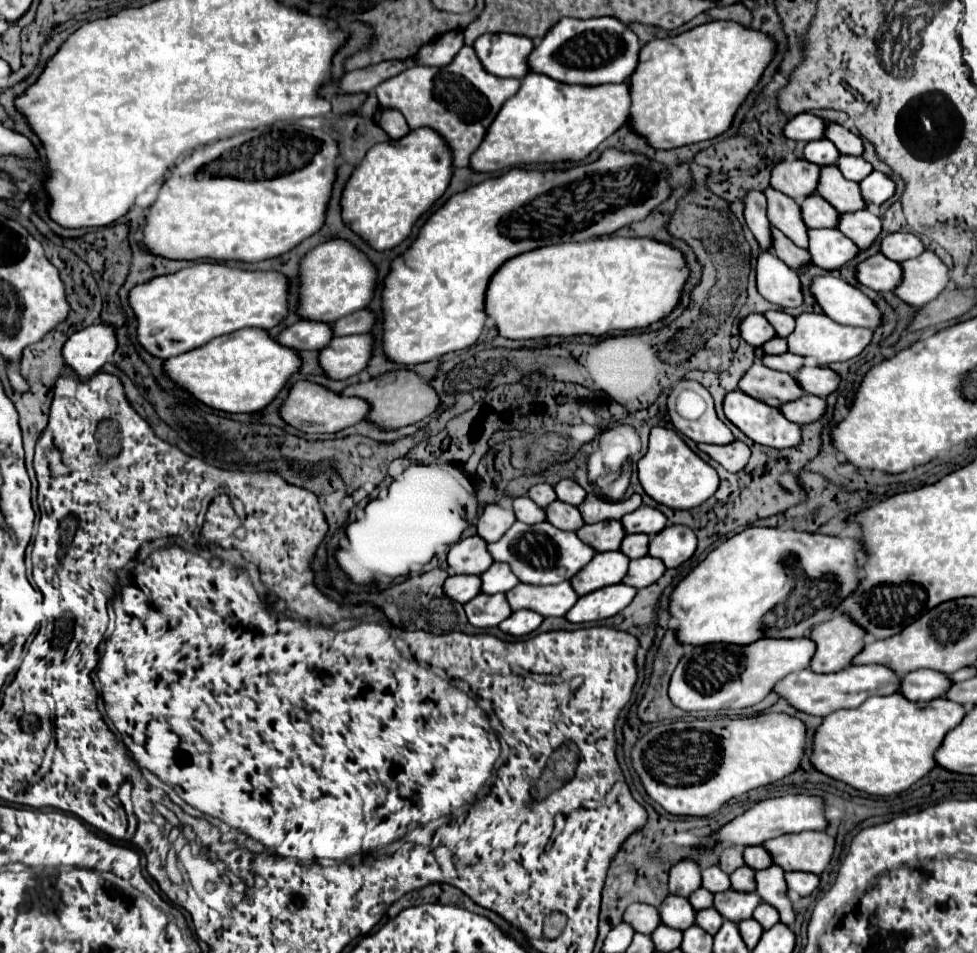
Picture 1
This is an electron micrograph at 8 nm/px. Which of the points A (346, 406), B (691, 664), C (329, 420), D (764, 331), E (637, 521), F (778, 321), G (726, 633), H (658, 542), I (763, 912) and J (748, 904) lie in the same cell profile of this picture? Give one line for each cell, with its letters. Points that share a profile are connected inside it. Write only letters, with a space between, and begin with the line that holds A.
A C
B
D
E
F
G
H
I
J

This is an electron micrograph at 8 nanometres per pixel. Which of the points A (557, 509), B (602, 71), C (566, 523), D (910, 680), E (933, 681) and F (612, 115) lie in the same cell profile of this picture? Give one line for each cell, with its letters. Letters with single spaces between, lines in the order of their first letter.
A C
B
D E
F

